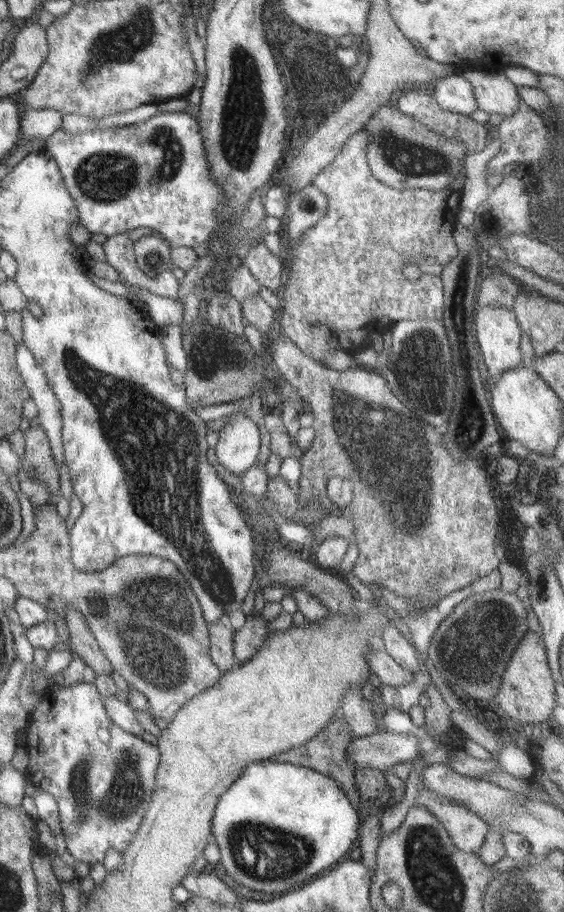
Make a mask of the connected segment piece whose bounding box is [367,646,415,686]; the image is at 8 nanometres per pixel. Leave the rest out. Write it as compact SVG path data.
M371 646L367 650L367 661L383 685L404 686L415 680L415 673L402 668L387 651L373 649Z

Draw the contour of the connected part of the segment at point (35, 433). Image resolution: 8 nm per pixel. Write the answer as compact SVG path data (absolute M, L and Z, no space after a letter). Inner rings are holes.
M40 426L28 429L24 433L26 440L25 456L30 459L35 466L34 478L42 481L48 486L48 492L56 496L59 495L60 474L58 465L54 461L52 446Z

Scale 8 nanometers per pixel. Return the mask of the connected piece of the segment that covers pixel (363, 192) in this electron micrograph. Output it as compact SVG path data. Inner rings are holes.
M360 133L352 135L345 141L342 149L336 155L336 158L326 167L321 170L314 178L313 185L317 186L329 200L329 205L326 214L319 219L318 224L315 224L313 228L309 228L302 236L301 242L293 248L289 248L290 252L293 250L294 265L292 265L292 276L289 277L290 283L286 285L286 289L282 289L280 298L284 297L284 306L280 306L278 311L278 324L277 328L290 339L298 348L301 348L308 356L315 357L315 360L323 361L321 357L332 356L333 349L344 349L346 352L353 354L360 353L362 349L370 347L369 334L376 331L383 334L386 331L391 330L391 326L399 320L418 321L425 318L442 318L443 306L444 306L444 291L443 282L441 277L437 275L428 275L423 273L416 281L410 281L402 274L402 269L406 266L406 262L409 260L415 262L416 260L427 259L438 264L448 264L451 260L454 260L458 256L458 248L455 244L455 240L452 237L451 232L445 232L444 222L446 222L446 210L448 210L448 200L452 196L462 196L463 184L467 177L460 175L457 179L451 180L447 188L443 188L439 191L433 191L428 189L395 189L381 183L373 174L369 168L367 161L367 146L368 138L365 138Z

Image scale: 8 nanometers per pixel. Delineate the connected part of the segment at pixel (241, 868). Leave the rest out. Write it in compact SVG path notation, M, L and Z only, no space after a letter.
M271 759L248 763L247 767L244 767L244 772L236 779L226 792L220 797L218 804L215 806L214 816L212 819L212 834L214 834L214 840L218 844L220 850L220 864L224 866L224 870L232 876L233 880L246 888L252 886L252 890L264 890L264 892L284 892L284 890L292 890L296 886L304 886L306 882L310 882L312 878L318 877L329 868L334 867L338 860L349 852L354 841L356 840L356 829L360 827L360 819L362 815L358 808L350 802L347 794L341 789L341 786L330 776L326 776L324 773L312 770L311 768L301 767L290 763L281 763L278 761L272 761Z

